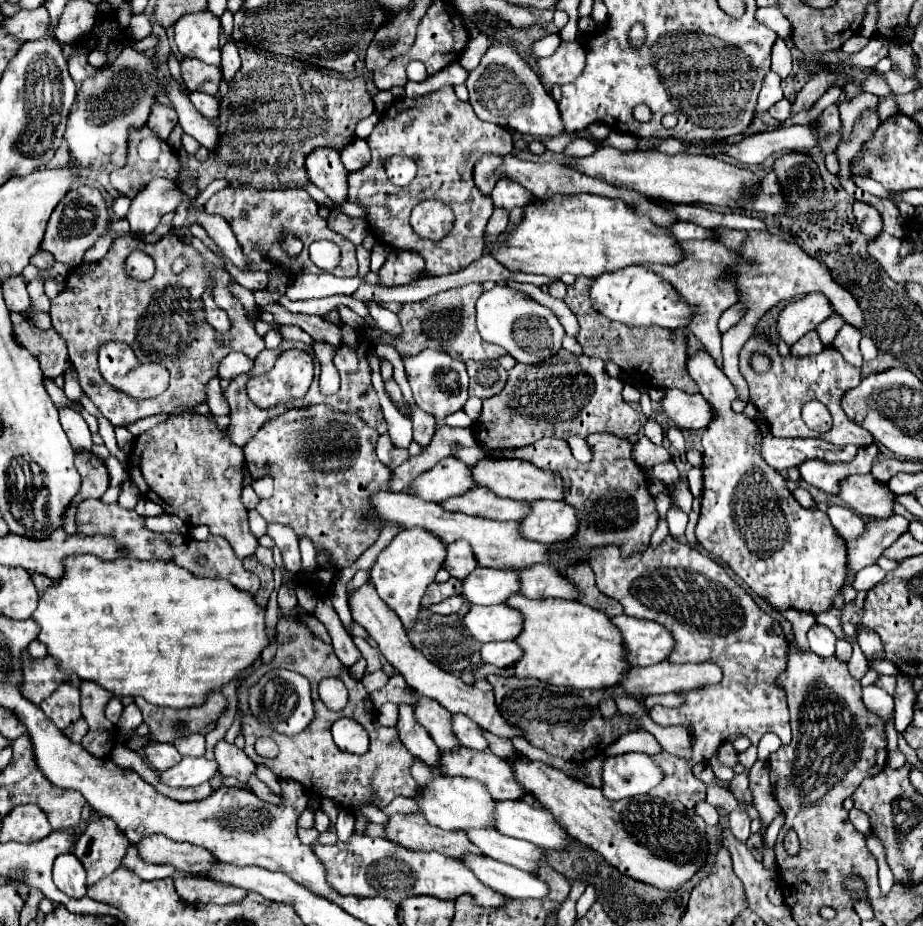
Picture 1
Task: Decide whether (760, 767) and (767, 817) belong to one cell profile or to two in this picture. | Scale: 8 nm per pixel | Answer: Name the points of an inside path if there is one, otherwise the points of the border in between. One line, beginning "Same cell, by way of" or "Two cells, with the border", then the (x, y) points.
Same cell, by way of (762, 789)

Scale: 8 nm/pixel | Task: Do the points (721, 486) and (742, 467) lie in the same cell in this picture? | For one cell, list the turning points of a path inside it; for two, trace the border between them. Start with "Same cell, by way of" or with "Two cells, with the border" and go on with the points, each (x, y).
Same cell, by way of (725, 474)

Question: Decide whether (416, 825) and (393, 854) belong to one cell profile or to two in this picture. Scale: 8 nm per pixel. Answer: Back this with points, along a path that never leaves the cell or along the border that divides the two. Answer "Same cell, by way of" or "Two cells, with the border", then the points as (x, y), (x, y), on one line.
Two cells, with the border (387, 838), (408, 850), (416, 852), (436, 851), (440, 854), (459, 859)

